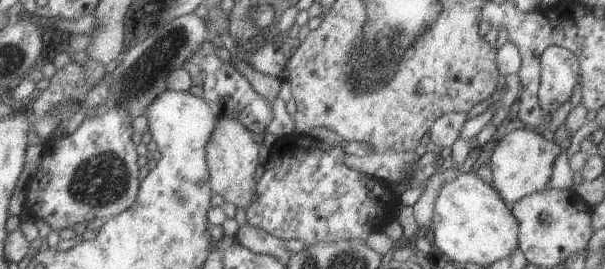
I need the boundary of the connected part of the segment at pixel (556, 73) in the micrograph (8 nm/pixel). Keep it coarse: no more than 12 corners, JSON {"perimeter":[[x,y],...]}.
{"perimeter":[[550,46],[538,59],[537,102],[556,111],[579,83],[578,58]]}

